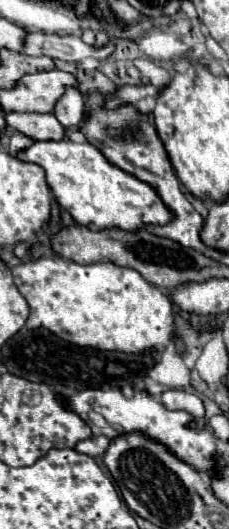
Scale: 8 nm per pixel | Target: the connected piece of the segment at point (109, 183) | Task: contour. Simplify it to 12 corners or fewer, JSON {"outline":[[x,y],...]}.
{"outline":[[33,142],[77,224],[143,228],[171,210],[157,192],[83,142]]}

